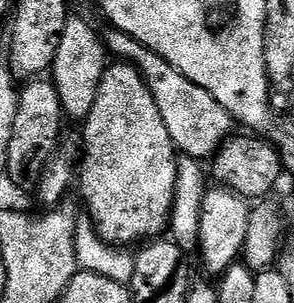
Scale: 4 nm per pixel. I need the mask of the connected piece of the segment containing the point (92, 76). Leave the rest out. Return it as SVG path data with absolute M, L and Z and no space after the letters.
M66 18L59 49L51 68L51 82L61 98L61 110L77 121L84 121L95 105L97 90L107 66L107 50L97 31L85 19Z

